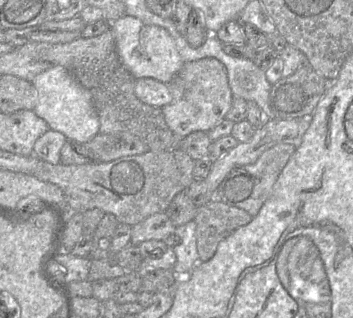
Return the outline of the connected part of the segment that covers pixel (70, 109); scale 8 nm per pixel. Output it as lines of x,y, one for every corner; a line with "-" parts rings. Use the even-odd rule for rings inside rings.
58,65
38,74
32,84
38,93
37,104
33,111
47,122
50,129
61,132
67,140
77,143
86,143
99,133
100,120
91,92
79,84
63,66

